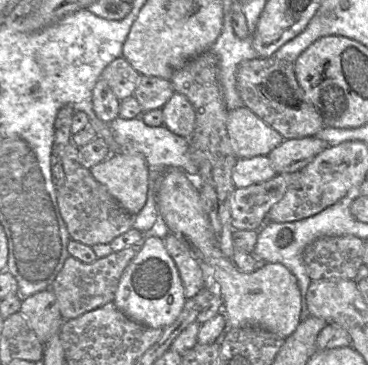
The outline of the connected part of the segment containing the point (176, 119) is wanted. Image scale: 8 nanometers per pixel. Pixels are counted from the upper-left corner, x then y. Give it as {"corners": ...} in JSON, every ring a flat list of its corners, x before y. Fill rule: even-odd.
{"corners":[[174,92,161,110,165,127,178,136,191,137,195,128,195,111,186,96]]}

